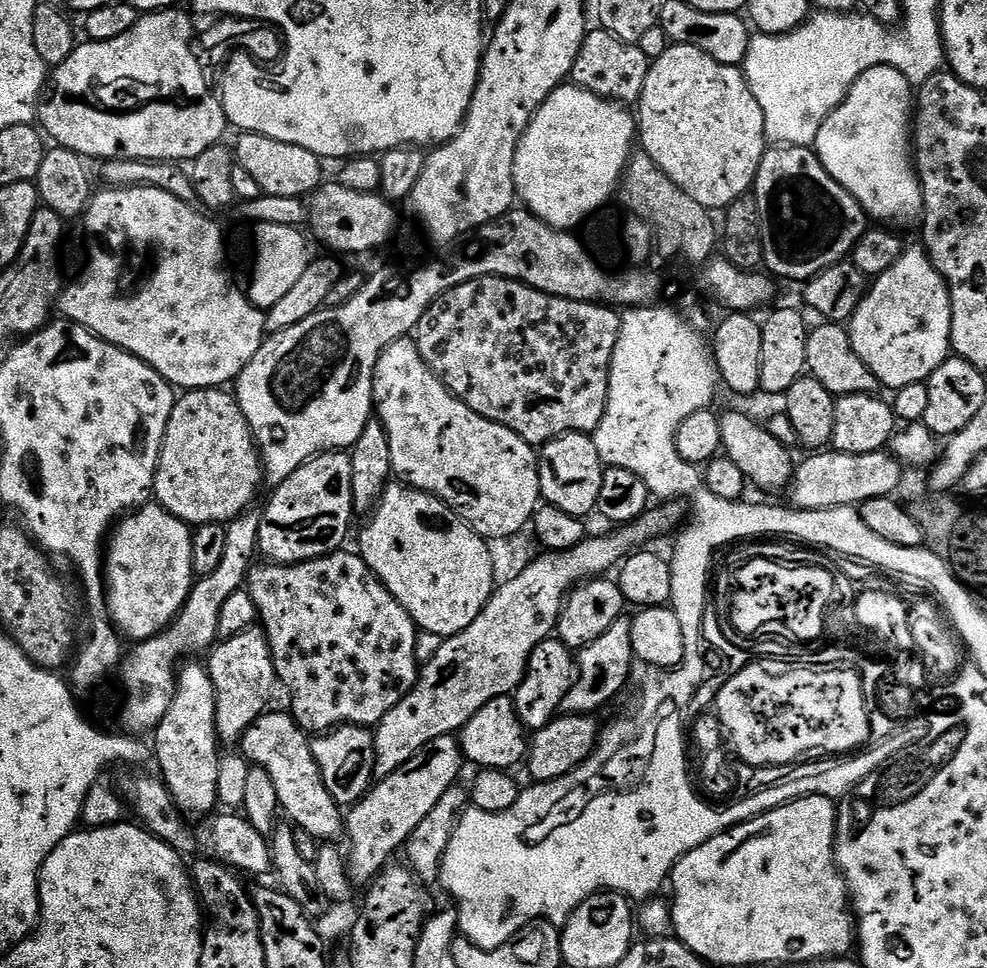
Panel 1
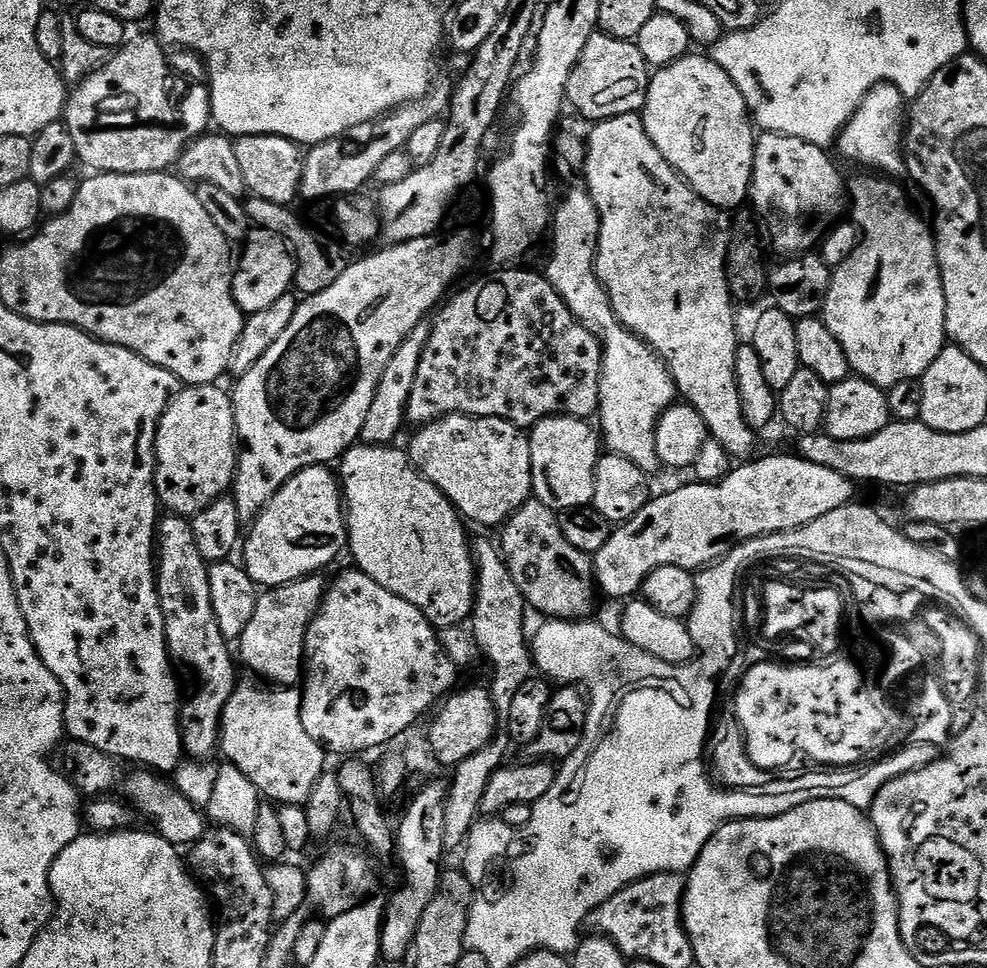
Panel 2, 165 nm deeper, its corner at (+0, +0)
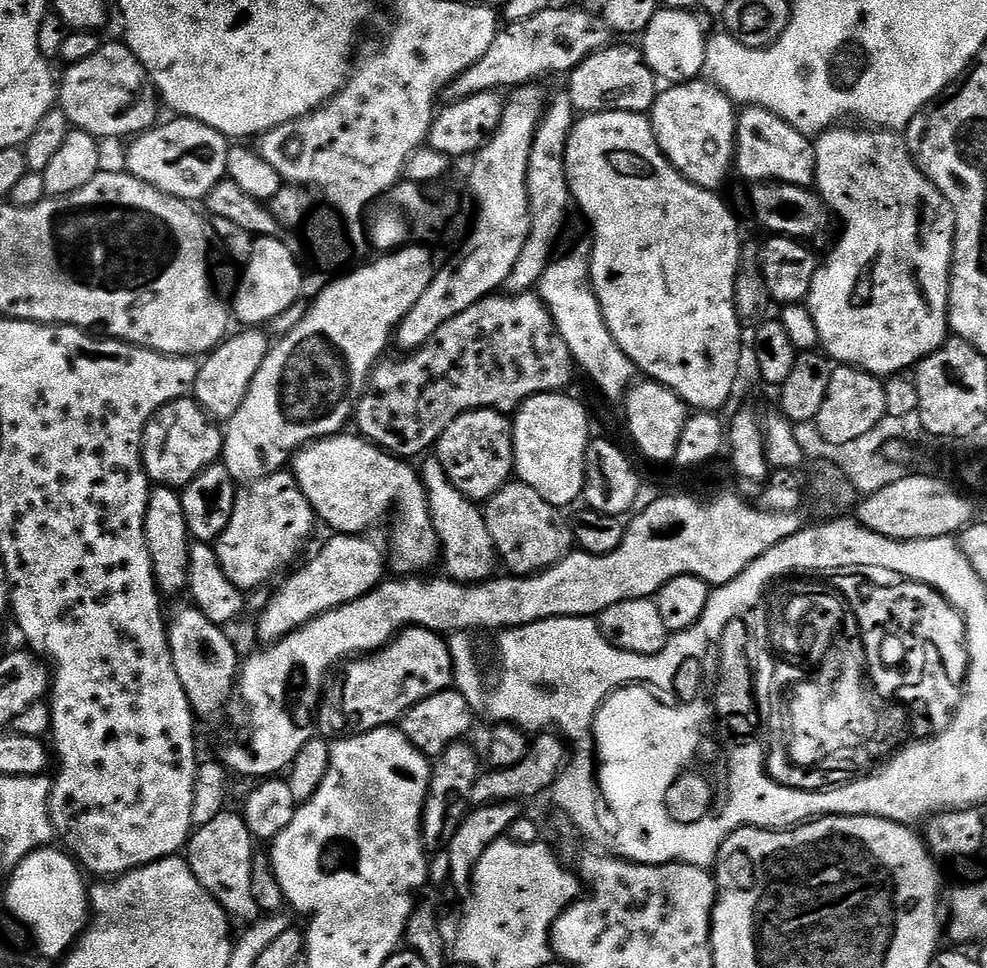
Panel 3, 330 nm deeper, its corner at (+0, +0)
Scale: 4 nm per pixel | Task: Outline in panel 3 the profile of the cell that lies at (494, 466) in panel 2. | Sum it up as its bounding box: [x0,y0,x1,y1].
[434,408,514,502]

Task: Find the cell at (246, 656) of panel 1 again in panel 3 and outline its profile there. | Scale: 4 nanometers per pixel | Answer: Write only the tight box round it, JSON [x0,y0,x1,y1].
[256,534,390,645]

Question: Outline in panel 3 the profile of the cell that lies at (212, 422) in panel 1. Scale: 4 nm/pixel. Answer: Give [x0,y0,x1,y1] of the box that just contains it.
[144,398,223,490]

